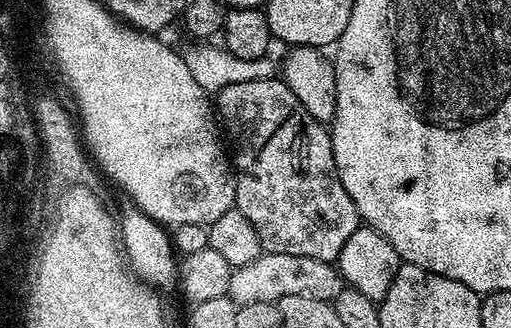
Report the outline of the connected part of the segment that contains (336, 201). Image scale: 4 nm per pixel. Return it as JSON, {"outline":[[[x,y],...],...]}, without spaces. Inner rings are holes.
{"outline":[[[281,78],[227,86],[217,94],[217,116],[225,129],[233,157],[235,207],[249,218],[253,230],[257,230],[264,253],[317,258],[326,264],[338,261],[341,246],[349,242],[349,234],[360,228],[361,221],[353,198],[349,198],[345,186],[341,186],[330,131],[297,102],[297,94],[293,94]]]}

